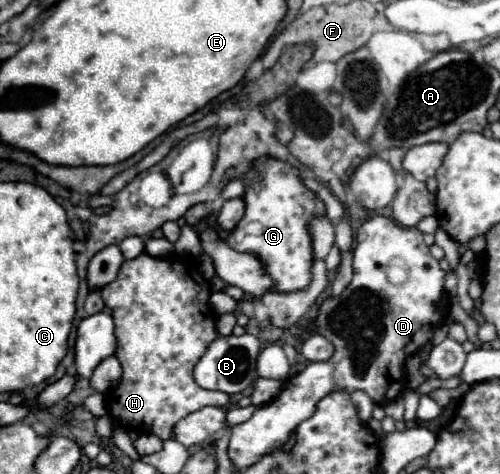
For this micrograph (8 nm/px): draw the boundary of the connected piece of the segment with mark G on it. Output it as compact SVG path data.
M262 156L254 160L250 170L242 176L246 214L226 238L228 246L238 252L250 252L262 260L266 274L272 278L274 292L300 292L308 288L312 274L312 238L310 222L326 214L324 202L304 186L302 172L284 160Z

